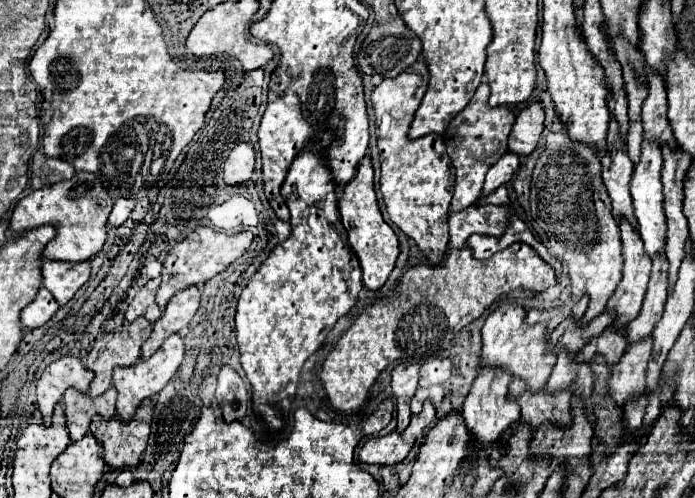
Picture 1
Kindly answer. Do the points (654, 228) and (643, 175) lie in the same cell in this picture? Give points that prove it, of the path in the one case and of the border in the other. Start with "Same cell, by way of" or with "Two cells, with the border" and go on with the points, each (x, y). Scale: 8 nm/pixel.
Same cell, by way of (647, 222)

